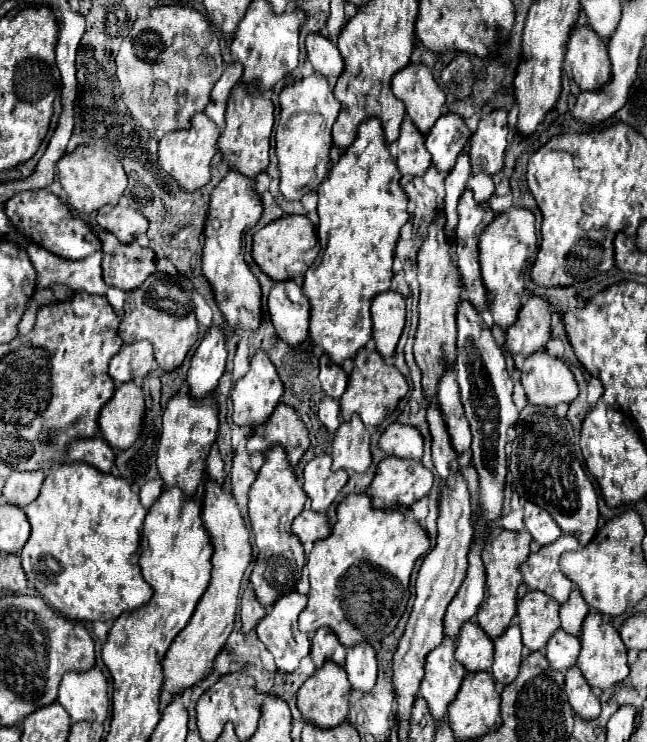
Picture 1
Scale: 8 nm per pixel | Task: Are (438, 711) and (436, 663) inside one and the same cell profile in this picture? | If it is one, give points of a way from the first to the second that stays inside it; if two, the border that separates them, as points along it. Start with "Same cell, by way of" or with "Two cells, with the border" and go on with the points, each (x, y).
Same cell, by way of (440, 687)

